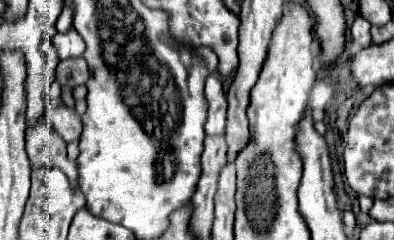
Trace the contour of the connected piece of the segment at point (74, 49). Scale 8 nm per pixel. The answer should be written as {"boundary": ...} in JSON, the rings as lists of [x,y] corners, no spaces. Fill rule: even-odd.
{"boundary":[[[71,28],[69,32],[65,32],[65,34],[57,32],[57,34],[53,36],[53,44],[55,44],[55,50],[57,50],[59,60],[77,58],[77,56],[81,56],[83,50],[85,50],[83,38],[81,38],[79,32],[73,30],[73,28]]]}

